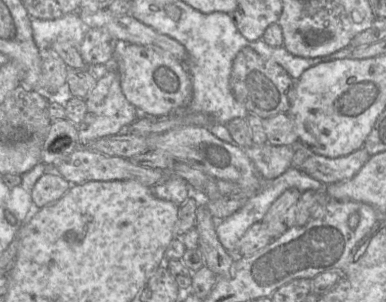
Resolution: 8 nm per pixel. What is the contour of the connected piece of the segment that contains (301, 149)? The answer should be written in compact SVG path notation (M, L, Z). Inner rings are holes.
M299 140L291 147L293 149L291 166L324 185L352 178L370 157L363 147L346 156L336 158L316 154Z

